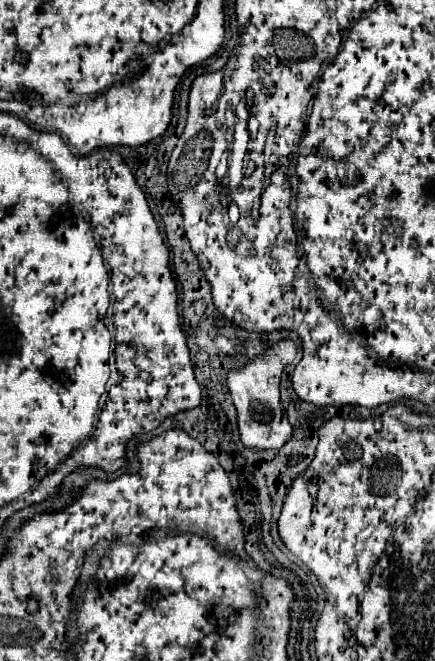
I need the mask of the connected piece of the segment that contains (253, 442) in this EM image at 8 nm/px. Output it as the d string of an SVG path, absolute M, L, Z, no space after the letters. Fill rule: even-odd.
M284 338L268 346L258 358L248 362L244 368L228 370L228 388L232 394L234 408L238 412L240 442L252 450L280 450L292 438L292 426L284 416L280 402L280 376L284 366L296 358L298 346L294 340Z

